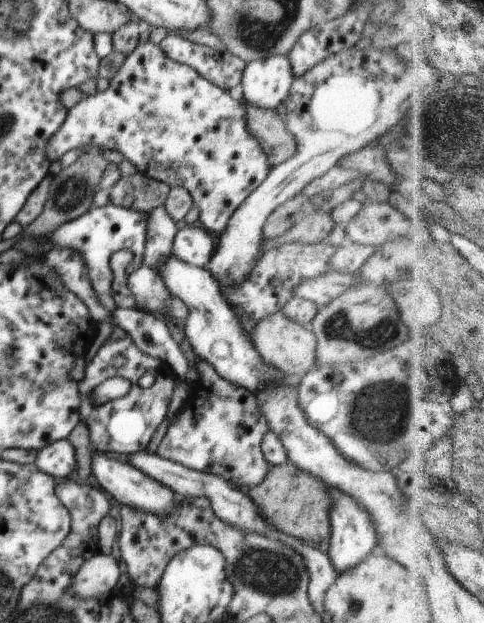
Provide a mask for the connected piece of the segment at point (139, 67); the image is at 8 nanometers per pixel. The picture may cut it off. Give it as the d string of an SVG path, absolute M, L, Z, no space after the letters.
M148 41L147 43L138 45L134 51L128 53L124 64L120 70L109 80L110 87L106 91L95 92L92 96L88 96L72 109L68 110L68 114L64 124L60 127L59 131L56 131L55 135L52 135L45 146L45 157L48 162L58 162L62 156L78 147L84 145L96 145L99 148L106 148L112 151L118 151L124 157L124 160L128 160L140 174L146 175L148 178L163 182L170 189L174 187L185 187L193 198L193 205L200 210L200 223L206 232L214 235L214 239L222 236L222 233L229 225L228 221L232 218L232 215L238 210L238 207L242 206L242 203L267 179L267 175L270 174L272 169L269 163L269 157L265 155L265 149L262 145L248 132L247 129L247 113L246 107L244 107L242 101L236 101L230 97L228 90L224 90L219 86L213 85L209 80L203 79L194 69L189 66L181 65L162 52L159 45L154 45Z

